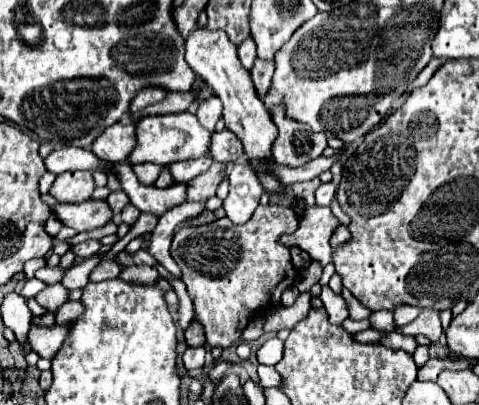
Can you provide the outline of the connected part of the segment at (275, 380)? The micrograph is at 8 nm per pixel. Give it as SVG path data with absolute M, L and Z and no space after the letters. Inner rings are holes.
M258 366L258 382L262 388L270 386L280 386L280 374L276 372L274 366Z

